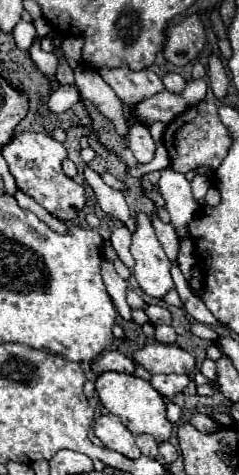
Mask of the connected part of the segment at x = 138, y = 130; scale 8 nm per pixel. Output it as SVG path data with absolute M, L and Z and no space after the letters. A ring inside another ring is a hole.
M133 123L129 127L129 149L137 157L139 163L149 163L155 155L155 141L151 139L149 127L141 123Z

